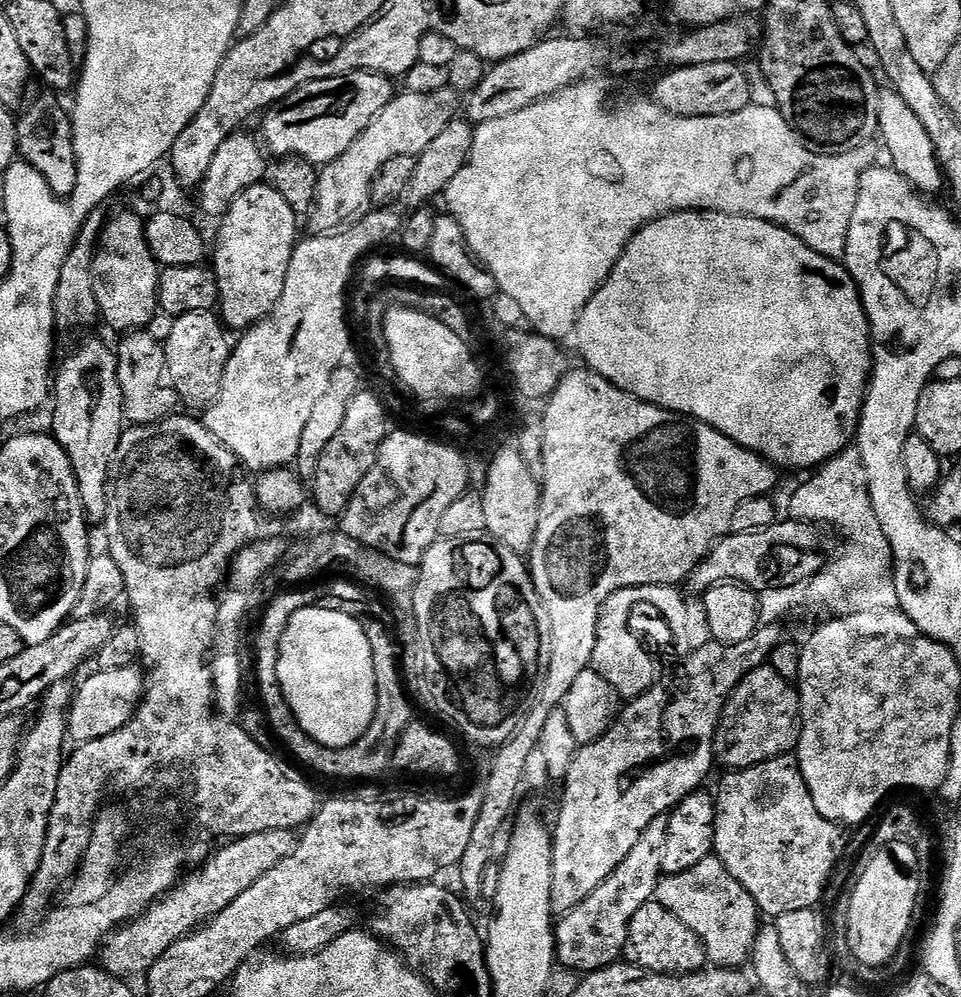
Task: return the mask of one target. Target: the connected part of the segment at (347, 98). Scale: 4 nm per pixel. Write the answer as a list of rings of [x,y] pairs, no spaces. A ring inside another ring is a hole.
[[[344,72],[340,76],[331,76],[325,80],[308,80],[263,113],[263,143],[267,151],[271,155],[273,152],[273,157],[276,158],[301,156],[317,166],[328,164],[344,154],[359,138],[362,130],[366,130],[366,126],[370,126],[372,119],[392,101],[394,95],[392,84],[393,81],[389,77],[381,76],[378,72]]]

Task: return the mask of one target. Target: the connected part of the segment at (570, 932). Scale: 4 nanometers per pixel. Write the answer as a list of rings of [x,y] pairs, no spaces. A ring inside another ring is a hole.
[[[664,818],[650,822],[634,850],[626,854],[614,874],[610,874],[594,894],[555,921],[556,959],[561,965],[564,963],[568,968],[577,968],[580,974],[587,974],[617,963],[623,957],[630,918],[634,918],[640,907],[655,897],[656,884],[662,875],[662,846],[666,842],[667,825]]]

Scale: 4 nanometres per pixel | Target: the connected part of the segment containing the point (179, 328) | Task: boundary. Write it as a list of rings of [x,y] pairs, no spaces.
[[[215,311],[182,314],[171,321],[168,340],[163,341],[168,378],[176,395],[188,404],[207,406],[218,394],[226,362],[232,354],[233,345],[228,344],[229,333]]]

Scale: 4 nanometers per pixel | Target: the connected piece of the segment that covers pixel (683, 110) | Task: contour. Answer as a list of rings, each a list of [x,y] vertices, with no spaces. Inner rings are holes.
[[[706,62],[702,66],[674,68],[663,73],[656,84],[654,99],[668,112],[676,116],[725,116],[738,114],[738,110],[749,107],[752,100],[752,84],[741,65],[730,62]]]

